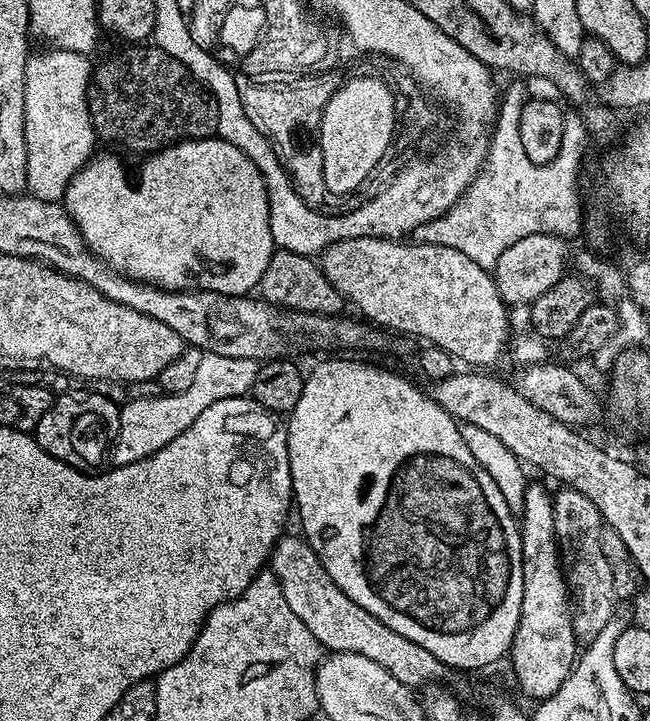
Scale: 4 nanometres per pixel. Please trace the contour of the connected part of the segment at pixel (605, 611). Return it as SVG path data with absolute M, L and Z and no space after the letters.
M567 486L561 487L555 493L552 501L552 513L554 514L554 530L556 531L556 542L560 549L560 558L564 569L564 581L568 583L568 594L572 602L572 629L577 641L581 645L587 646L591 640L598 638L606 626L617 615L616 604L618 597L614 590L614 577L610 575L610 565L606 563L606 557L602 554L602 534L605 522L598 506L586 498L578 490Z

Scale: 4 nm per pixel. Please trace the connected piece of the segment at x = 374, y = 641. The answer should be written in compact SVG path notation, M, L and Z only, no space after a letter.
M291 534L281 536L272 550L270 571L282 586L282 594L290 610L294 610L298 618L302 618L306 630L314 634L321 649L329 653L362 654L362 658L370 658L370 662L378 662L382 670L390 670L390 674L398 678L398 682L409 686L417 686L416 684L428 686L433 682L443 681L440 679L446 675L446 669L442 661L434 658L430 650L418 646L418 642L410 642L410 638L402 638L402 634L378 622L374 614L362 610L362 606L358 606L358 602L351 600L332 581L330 574L326 574L318 554L308 545L307 540L299 535L296 536Z

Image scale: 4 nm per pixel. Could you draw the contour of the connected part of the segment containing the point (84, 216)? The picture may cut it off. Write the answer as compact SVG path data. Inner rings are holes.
M209 138L206 140L181 140L179 144L171 144L168 148L162 148L159 152L151 153L147 157L148 160L140 168L140 177L136 180L136 188L130 181L124 177L124 164L116 156L100 156L101 154L93 155L92 159L84 165L83 168L78 169L73 174L72 179L68 181L68 189L63 198L64 209L68 211L72 221L76 224L76 228L82 234L84 243L88 245L88 249L96 255L97 260L104 261L110 268L116 269L122 276L129 276L132 280L141 280L143 284L153 284L155 288L165 288L168 292L217 292L218 294L226 294L227 296L247 296L259 285L262 274L266 274L266 266L270 266L270 258L274 251L272 242L272 227L270 226L270 202L268 201L268 194L270 185L264 181L264 172L258 166L254 166L254 162L250 162L250 158L246 158L246 154L242 154L242 150L238 150L238 146L230 146L230 142L221 140L219 138Z

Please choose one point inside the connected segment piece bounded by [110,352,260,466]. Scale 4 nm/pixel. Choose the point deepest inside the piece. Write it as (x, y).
(147, 423)

